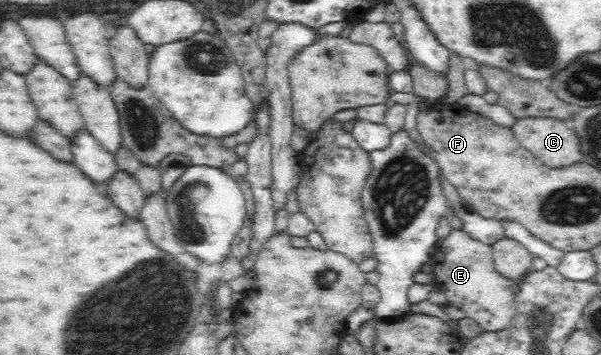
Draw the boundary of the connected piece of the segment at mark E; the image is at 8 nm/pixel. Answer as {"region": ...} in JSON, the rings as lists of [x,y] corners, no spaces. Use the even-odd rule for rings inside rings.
{"region":[[[452,229],[450,235],[440,240],[441,247],[437,252],[437,258],[433,262],[433,268],[439,275],[434,276],[433,282],[436,287],[446,294],[446,300],[453,306],[465,313],[465,318],[474,320],[485,332],[501,332],[509,328],[511,320],[514,318],[516,306],[516,294],[518,283],[501,276],[494,267],[492,246],[483,244],[462,229]]]}

